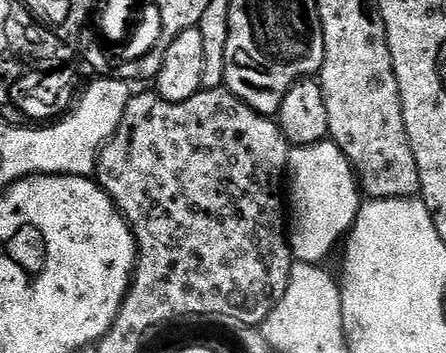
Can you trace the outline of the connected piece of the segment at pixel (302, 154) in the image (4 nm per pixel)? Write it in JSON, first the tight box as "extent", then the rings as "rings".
{"extent":[286,139,362,265],"rings":[[[331,139],[301,144],[288,153],[286,231],[293,257],[302,264],[323,265],[324,259],[352,231],[362,203],[356,171]]]}

